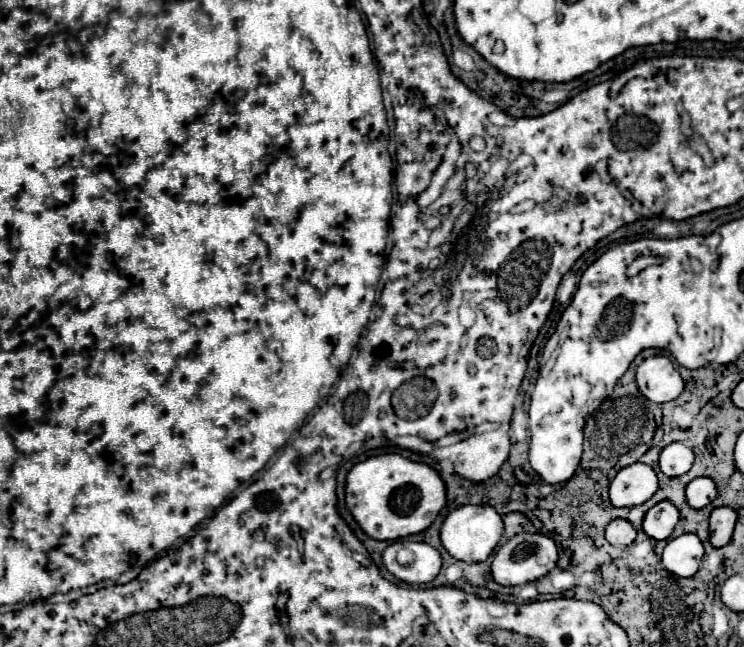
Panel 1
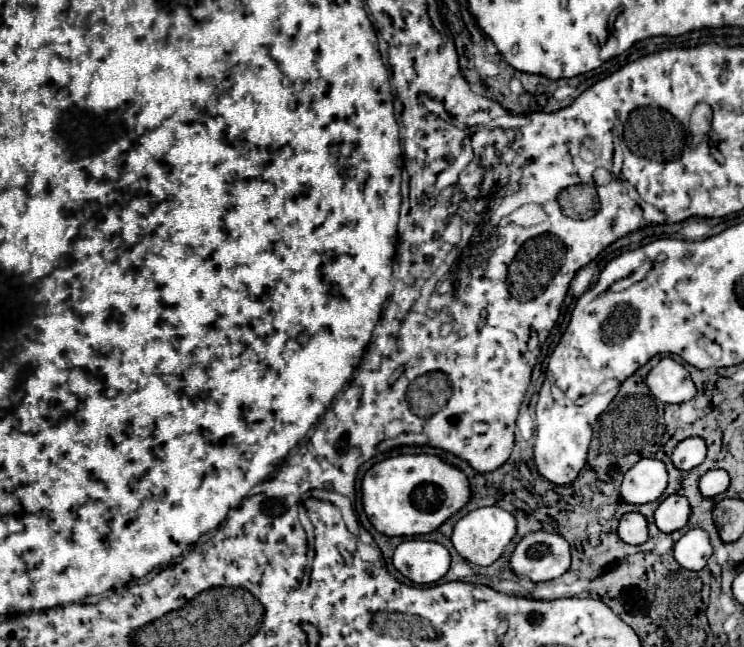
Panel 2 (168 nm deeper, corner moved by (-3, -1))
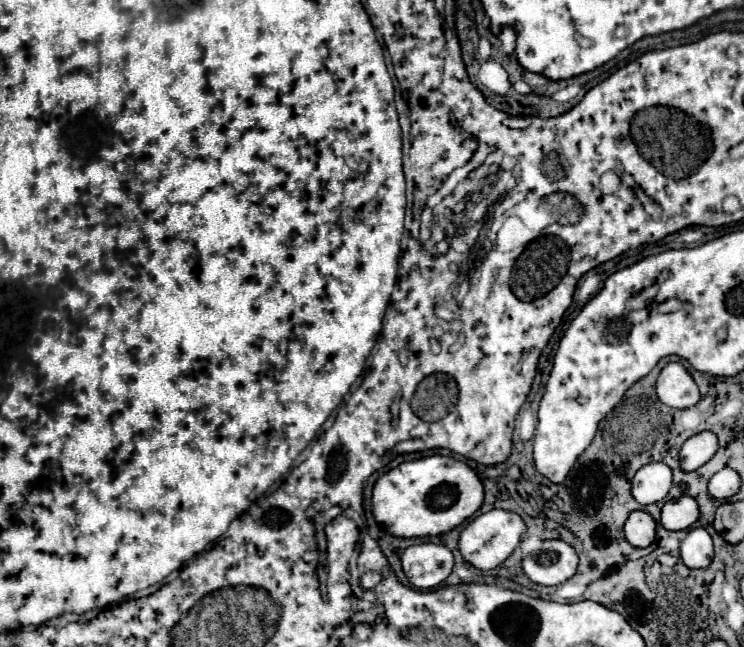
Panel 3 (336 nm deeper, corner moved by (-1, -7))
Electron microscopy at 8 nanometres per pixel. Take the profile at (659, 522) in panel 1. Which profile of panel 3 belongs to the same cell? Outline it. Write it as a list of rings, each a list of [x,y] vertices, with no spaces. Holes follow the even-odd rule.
[[[690,496],[668,500],[660,514],[660,524],[666,530],[686,530],[698,520],[698,504]]]

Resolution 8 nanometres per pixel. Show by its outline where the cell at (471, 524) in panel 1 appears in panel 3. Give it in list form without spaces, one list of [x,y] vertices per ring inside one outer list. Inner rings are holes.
[[[490,510],[486,514],[480,514],[474,520],[470,520],[470,524],[460,534],[458,548],[460,548],[462,558],[468,564],[476,566],[478,570],[492,570],[514,552],[514,548],[518,546],[524,532],[526,532],[526,526],[518,514],[506,512],[506,510]]]

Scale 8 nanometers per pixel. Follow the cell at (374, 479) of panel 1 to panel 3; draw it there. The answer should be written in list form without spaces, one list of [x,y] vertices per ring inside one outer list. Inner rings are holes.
[[[434,454],[402,462],[394,470],[382,474],[372,488],[372,514],[392,536],[438,536],[470,518],[482,506],[482,500],[482,482],[468,464]]]

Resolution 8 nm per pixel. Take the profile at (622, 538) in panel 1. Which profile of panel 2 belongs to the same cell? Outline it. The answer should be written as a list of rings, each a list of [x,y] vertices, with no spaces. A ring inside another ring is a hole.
[[[640,512],[624,514],[618,526],[618,536],[626,544],[644,544],[648,540],[648,522]]]

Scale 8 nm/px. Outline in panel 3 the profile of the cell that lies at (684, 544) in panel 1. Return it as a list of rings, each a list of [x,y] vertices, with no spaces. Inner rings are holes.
[[[692,528],[680,546],[680,554],[690,570],[708,568],[714,556],[710,534],[704,528]]]

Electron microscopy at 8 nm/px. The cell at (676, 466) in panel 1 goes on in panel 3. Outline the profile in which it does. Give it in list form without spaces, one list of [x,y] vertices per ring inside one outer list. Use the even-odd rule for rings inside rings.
[[[700,432],[692,438],[688,438],[680,450],[680,466],[684,472],[694,472],[702,464],[706,464],[718,448],[718,440],[712,432]]]

